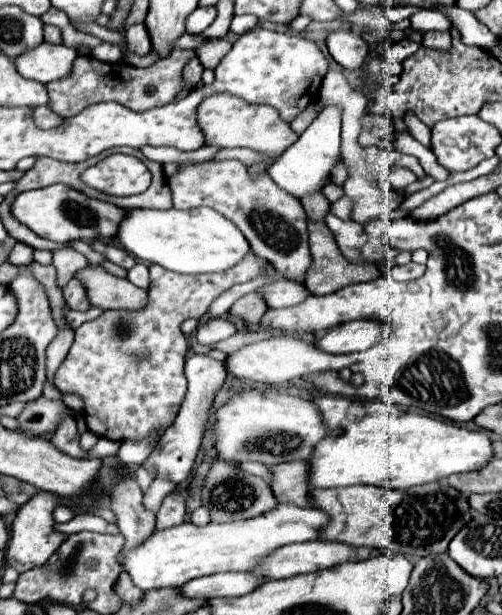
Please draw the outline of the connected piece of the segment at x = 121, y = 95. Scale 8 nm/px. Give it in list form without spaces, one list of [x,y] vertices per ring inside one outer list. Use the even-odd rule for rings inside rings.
[[[174,48],[168,58],[158,60],[156,64],[152,64],[148,68],[136,68],[136,66],[120,64],[120,62],[108,64],[108,62],[100,62],[92,56],[78,56],[72,64],[72,72],[66,78],[46,84],[46,90],[50,96],[50,108],[56,114],[62,114],[62,118],[70,118],[70,116],[76,116],[78,112],[82,112],[86,106],[98,104],[98,102],[118,102],[136,112],[164,106],[164,104],[172,102],[172,98],[180,90],[184,90],[182,68],[194,56],[196,56],[196,50]]]

